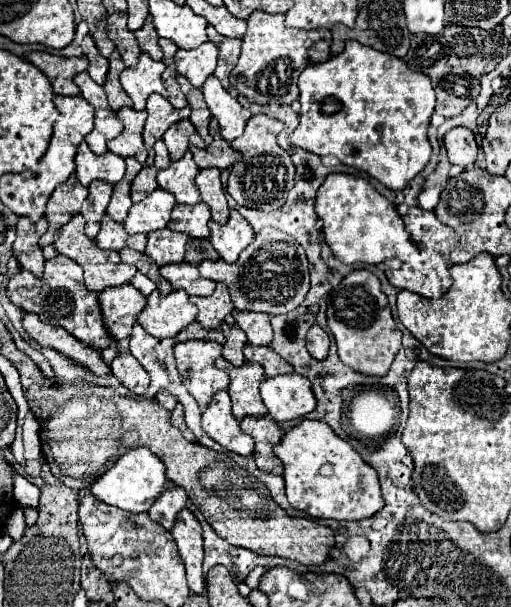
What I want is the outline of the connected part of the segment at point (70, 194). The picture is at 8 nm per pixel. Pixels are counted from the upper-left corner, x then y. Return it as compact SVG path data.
M72 173L66 183L56 187L52 193L48 205L46 205L46 219L48 219L48 231L40 237L40 247L46 247L54 243L54 235L62 225L66 225L74 215L80 213L82 201L88 197L88 189L80 185L76 175Z

